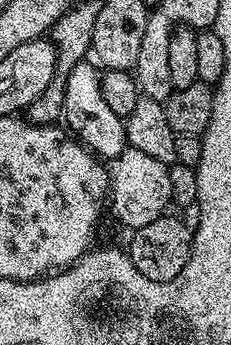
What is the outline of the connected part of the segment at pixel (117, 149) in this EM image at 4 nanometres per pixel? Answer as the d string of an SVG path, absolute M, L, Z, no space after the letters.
M88 61L80 63L64 79L62 119L67 130L89 151L95 153L101 160L115 161L128 147L128 138L124 132L124 120L118 117L118 113L111 111L106 97L102 97L101 72L95 66L92 68L90 63Z

